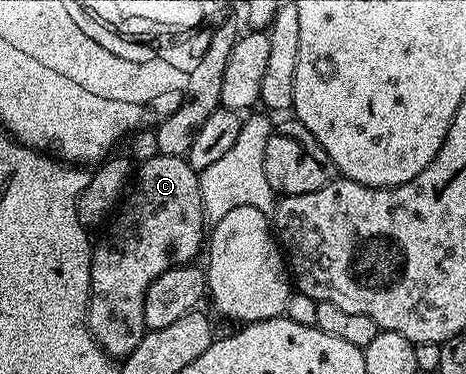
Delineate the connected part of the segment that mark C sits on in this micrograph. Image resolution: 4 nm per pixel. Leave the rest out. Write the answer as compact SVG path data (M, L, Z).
M152 154L142 165L137 165L132 190L133 186L134 193L130 192L124 200L127 208L109 221L110 233L96 240L90 253L90 301L86 307L86 324L95 342L106 351L107 356L115 358L130 356L148 331L144 322L144 294L148 294L148 286L152 286L152 282L160 278L164 270L173 268L175 264L191 263L201 248L203 251L204 237L208 232L198 173L190 165L189 159Z

